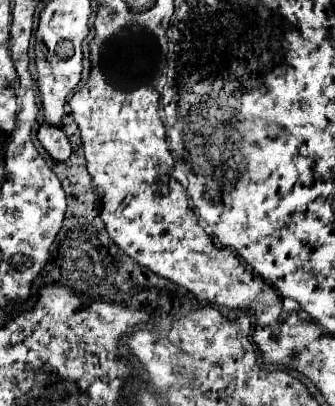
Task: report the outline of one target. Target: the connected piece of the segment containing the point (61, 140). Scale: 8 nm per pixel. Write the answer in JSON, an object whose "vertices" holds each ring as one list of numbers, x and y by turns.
{"vertices":[[42,124,40,130,38,130,38,140,40,144,46,148,46,152,58,160,58,162,64,162,68,160,72,148,70,148,70,140,66,138,66,134,58,128,58,126,52,126,52,124]]}

